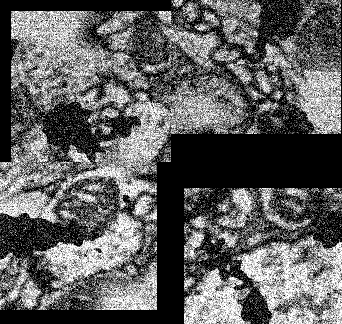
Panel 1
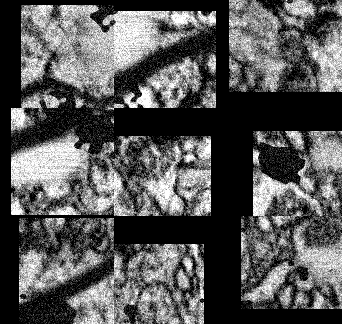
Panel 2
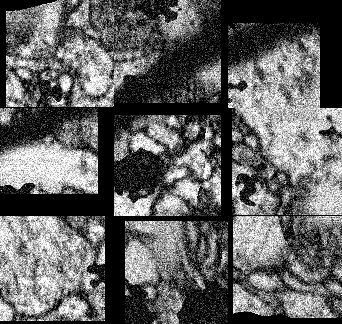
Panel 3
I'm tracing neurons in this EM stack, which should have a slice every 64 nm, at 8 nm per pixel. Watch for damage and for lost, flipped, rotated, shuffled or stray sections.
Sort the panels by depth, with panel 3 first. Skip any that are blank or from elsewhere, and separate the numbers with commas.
3, 1, 2

